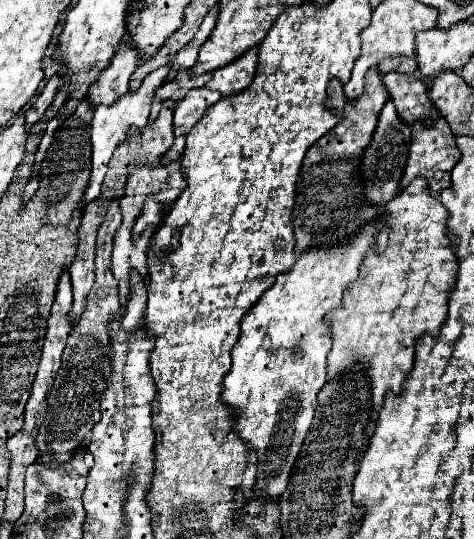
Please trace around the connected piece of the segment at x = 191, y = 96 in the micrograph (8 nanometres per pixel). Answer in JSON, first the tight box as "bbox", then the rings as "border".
{"bbox":[162,86,222,164],"border":[[[202,86],[202,88],[188,90],[186,96],[176,102],[176,110],[174,110],[174,136],[176,138],[174,138],[172,148],[164,154],[162,164],[168,164],[176,160],[178,156],[182,156],[184,146],[186,146],[186,134],[200,120],[204,110],[212,106],[214,102],[218,102],[220,98],[222,96],[216,94],[216,90],[208,90],[206,86]]]}

